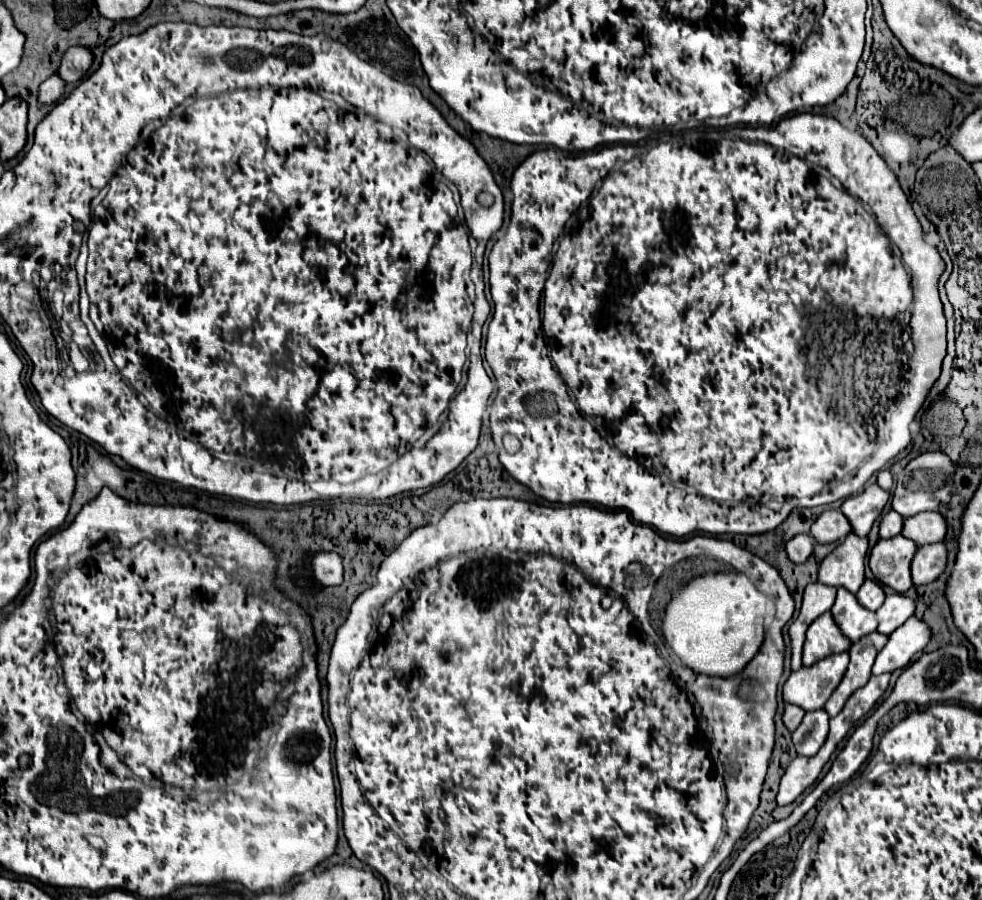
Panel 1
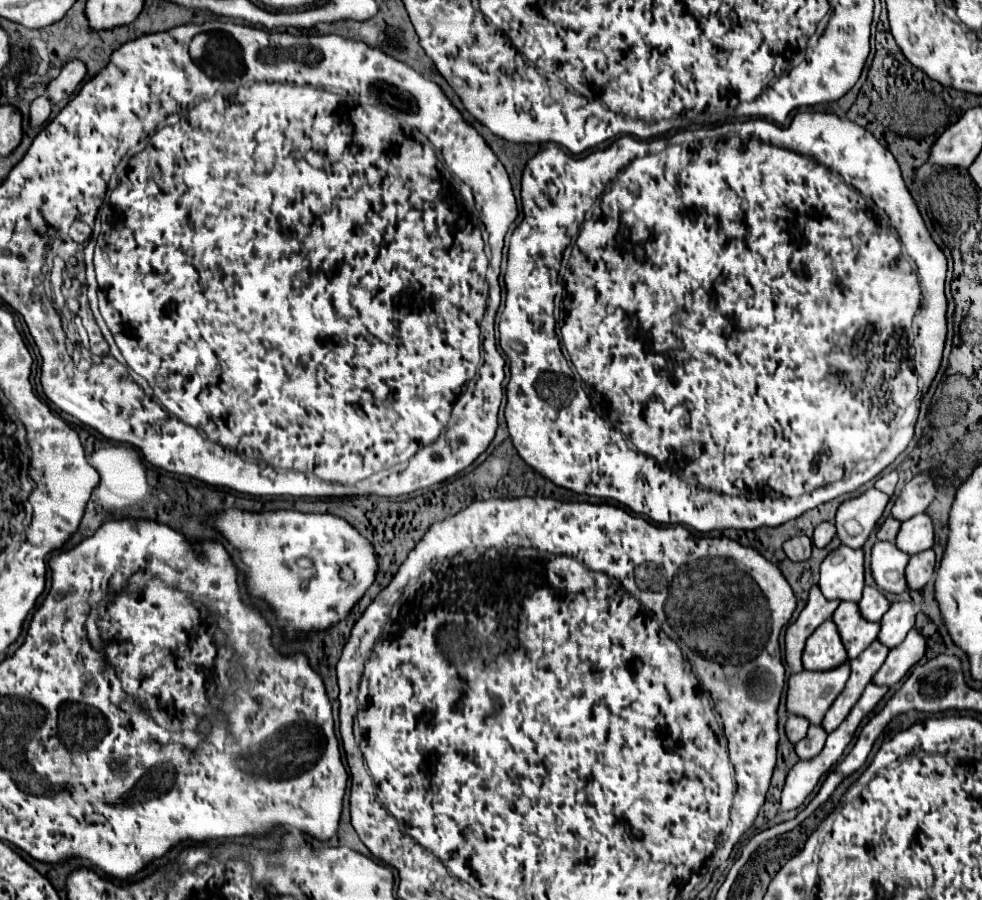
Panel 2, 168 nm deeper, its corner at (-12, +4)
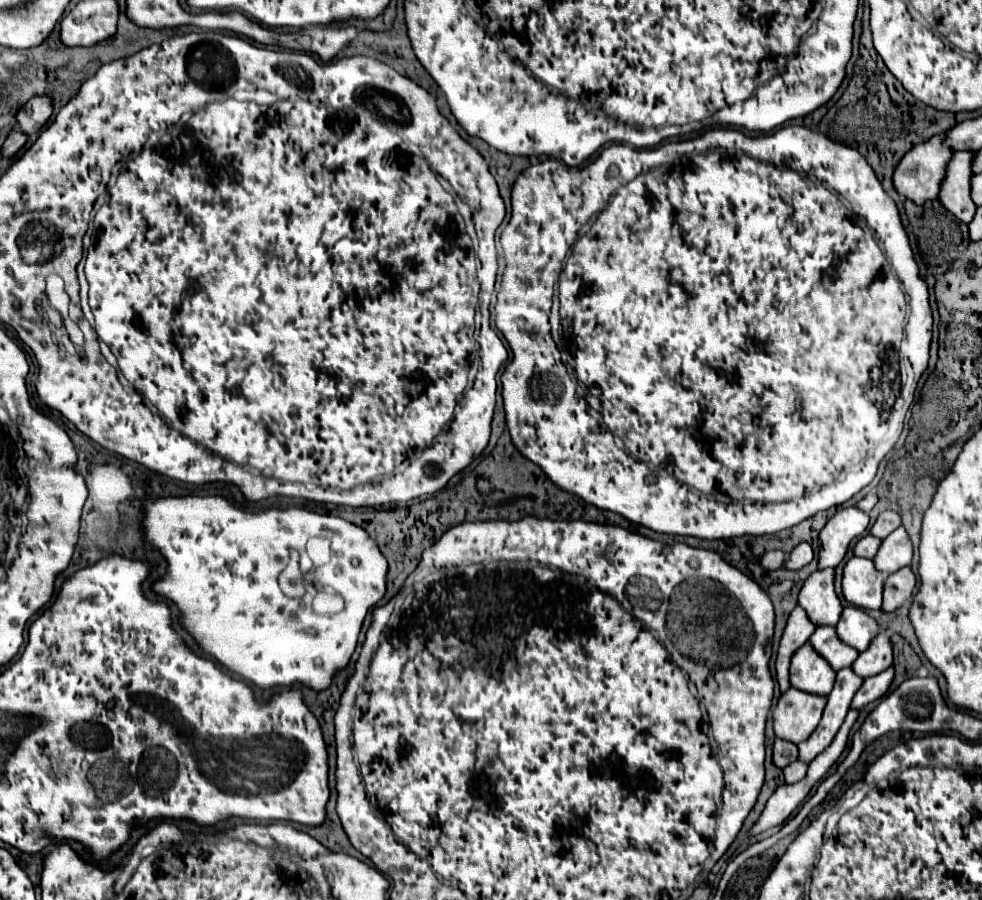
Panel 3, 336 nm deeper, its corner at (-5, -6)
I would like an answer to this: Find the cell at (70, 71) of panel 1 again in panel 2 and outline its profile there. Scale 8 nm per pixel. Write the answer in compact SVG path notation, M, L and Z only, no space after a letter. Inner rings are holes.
M74 60L74 62L68 62L60 76L54 78L48 86L46 86L46 96L50 100L52 106L58 106L62 102L66 102L74 90L78 88L78 84L84 80L86 76L86 66L80 62L80 60Z

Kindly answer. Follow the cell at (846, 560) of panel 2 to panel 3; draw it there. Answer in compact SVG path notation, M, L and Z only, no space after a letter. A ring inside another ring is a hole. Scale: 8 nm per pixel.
M815 570L805 580L799 592L799 604L805 608L805 612L817 626L835 626L843 612L841 598L835 592L835 570Z

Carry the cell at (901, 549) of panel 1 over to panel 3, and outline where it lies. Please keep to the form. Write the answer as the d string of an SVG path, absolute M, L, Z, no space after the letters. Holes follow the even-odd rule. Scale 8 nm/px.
M853 556L843 568L843 596L865 610L881 610L887 574L879 572L869 558Z

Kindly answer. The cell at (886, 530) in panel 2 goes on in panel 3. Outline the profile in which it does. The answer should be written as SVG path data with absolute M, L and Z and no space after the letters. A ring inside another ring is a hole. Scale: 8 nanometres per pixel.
M865 534L859 542L857 542L857 546L855 546L855 556L863 556L863 558L873 558L875 554L877 554L877 550L879 550L879 546L881 546L881 540L879 538L875 538L873 534Z

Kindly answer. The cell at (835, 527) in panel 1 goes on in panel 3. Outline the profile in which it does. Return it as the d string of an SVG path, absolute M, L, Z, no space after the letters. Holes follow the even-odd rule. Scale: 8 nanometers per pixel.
M801 542L801 544L789 554L789 558L787 558L787 562L785 562L785 568L789 568L789 570L799 570L799 568L807 566L811 560L813 560L813 548L811 548L811 544L809 544L809 542Z

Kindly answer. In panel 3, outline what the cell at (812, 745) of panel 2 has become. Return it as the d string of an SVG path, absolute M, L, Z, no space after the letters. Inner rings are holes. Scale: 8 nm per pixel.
M795 760L795 762L791 762L787 768L783 768L783 774L785 774L785 782L787 784L793 784L793 782L797 782L797 780L801 780L801 778L805 778L805 774L807 774L807 764L805 762L801 762L801 760Z

